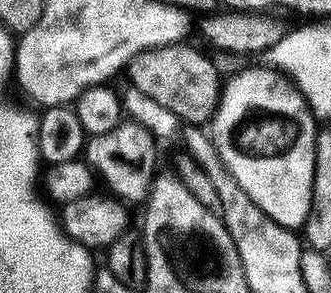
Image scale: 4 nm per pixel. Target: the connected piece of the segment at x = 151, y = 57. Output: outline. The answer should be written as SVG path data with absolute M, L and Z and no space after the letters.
M179 42L168 47L151 48L141 52L130 61L126 74L129 74L131 87L143 91L148 98L172 110L185 125L204 126L217 113L221 99L222 77L213 62L189 43Z

